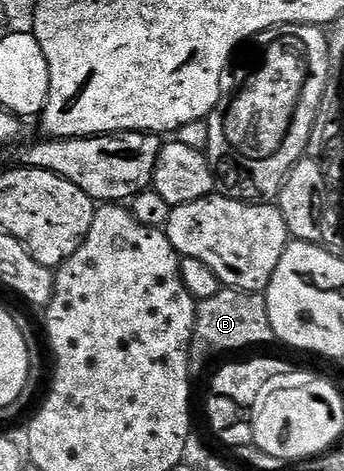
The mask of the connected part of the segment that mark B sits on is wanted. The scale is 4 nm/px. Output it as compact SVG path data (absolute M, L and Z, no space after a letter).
M223 287L211 299L200 302L197 322L193 328L193 344L189 346L189 372L197 375L205 369L212 353L229 353L232 349L249 349L252 345L265 345L274 340L267 303L260 293Z

